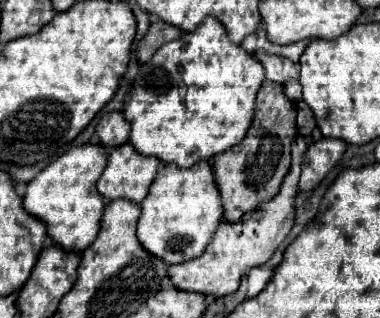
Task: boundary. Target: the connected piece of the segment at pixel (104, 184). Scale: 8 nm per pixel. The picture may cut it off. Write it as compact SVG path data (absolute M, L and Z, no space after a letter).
M122 144L110 152L108 168L98 180L98 192L108 198L126 198L136 204L148 194L148 184L156 178L160 160L148 160L148 156L136 156L132 144Z

